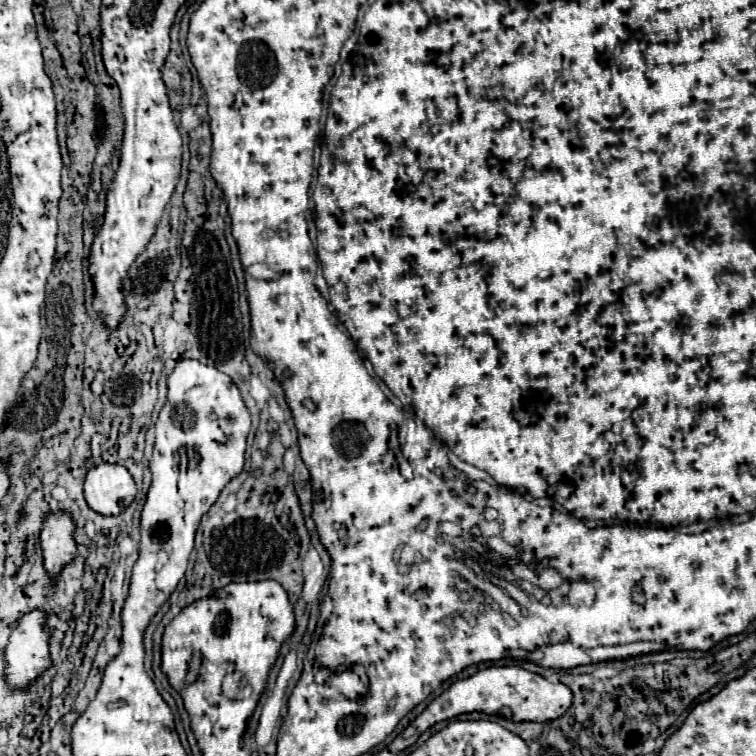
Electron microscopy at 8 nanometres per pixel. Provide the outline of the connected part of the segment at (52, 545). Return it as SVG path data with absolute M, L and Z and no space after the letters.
M68 513L48 515L40 537L44 549L44 567L50 575L58 575L58 571L76 557L72 517Z

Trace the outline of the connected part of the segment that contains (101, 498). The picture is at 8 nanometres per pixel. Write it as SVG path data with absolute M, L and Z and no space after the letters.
M102 463L92 467L84 481L88 505L100 515L120 515L136 495L136 483L126 467Z

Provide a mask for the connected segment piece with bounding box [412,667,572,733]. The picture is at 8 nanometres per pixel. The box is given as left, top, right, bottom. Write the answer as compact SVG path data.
M486 667L472 677L454 681L440 697L436 697L414 721L412 727L424 733L438 721L458 717L470 711L482 711L488 715L498 715L502 709L510 709L512 721L552 721L568 711L572 705L572 691L564 683L550 683L538 673L530 673L522 667Z

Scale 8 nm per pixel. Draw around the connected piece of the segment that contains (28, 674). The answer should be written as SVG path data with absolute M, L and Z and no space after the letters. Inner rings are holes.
M42 611L24 615L18 629L12 631L6 647L6 663L8 681L22 689L48 667L48 631L44 629Z

